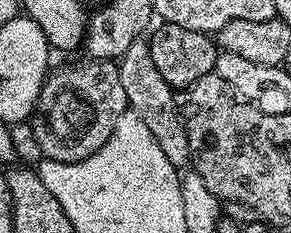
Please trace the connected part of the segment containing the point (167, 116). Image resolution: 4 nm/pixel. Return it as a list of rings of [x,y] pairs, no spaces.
[[[139,38],[130,44],[122,58],[119,59],[117,70],[119,80],[122,81],[122,90],[126,93],[129,109],[138,112],[139,118],[150,129],[150,134],[157,140],[159,148],[170,164],[178,170],[186,167],[191,161],[189,152],[189,137],[181,116],[178,100],[174,98],[173,87],[166,84],[150,57],[150,50],[145,39]]]

